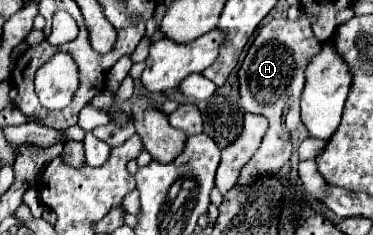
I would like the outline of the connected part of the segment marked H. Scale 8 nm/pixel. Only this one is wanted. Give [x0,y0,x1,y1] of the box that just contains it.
[239,19,321,183]

